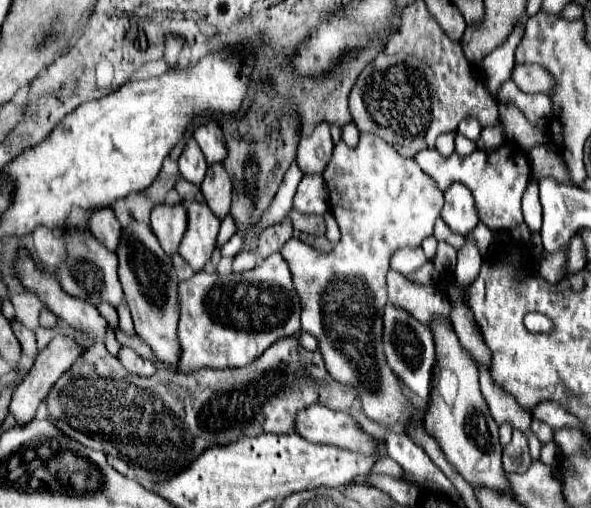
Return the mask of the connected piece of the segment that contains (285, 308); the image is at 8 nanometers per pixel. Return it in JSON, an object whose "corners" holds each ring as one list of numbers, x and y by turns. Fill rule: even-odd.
{"corners":[[275,252,253,270,241,274,209,274,197,272,189,280,179,282,181,294,181,318,179,318,179,340,181,340,181,370,193,372,199,368,241,368,249,366,259,358,275,340,293,336,299,330,301,298,293,286,293,276,285,258]]}

